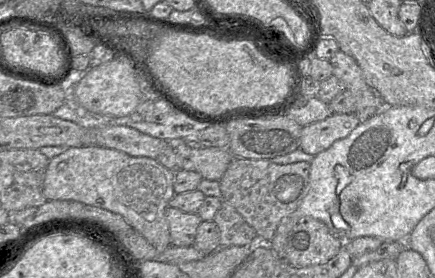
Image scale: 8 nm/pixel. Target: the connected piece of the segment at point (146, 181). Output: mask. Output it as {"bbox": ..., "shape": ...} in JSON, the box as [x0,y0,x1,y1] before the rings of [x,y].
{"bbox":[43,146,175,250],"shape":[[[100,146],[70,147],[49,160],[44,174],[43,195],[47,200],[76,201],[119,214],[157,250],[165,250],[171,246],[165,211],[175,194],[174,176],[175,173],[153,158],[132,157],[116,149]]]}

